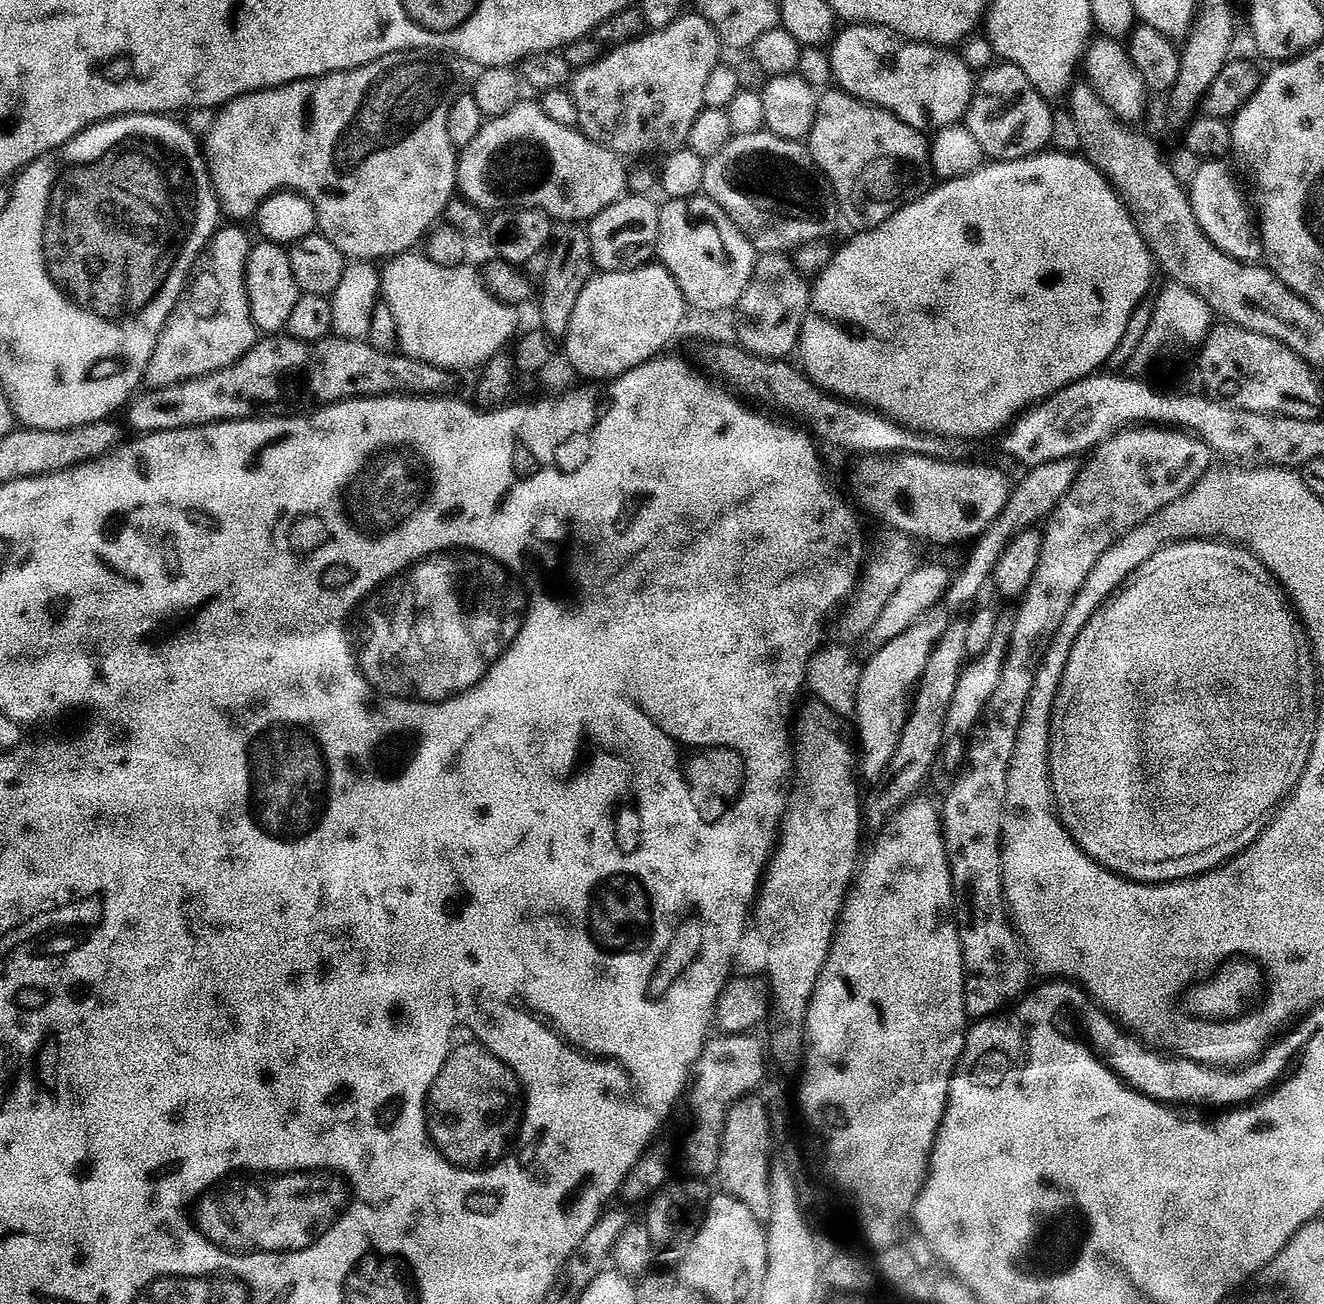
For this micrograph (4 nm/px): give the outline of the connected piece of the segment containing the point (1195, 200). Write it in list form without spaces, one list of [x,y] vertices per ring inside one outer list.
[[[1212,158],[1201,164],[1204,165],[1193,174],[1192,186],[1190,185],[1190,197],[1197,222],[1208,236],[1209,242],[1218,250],[1236,260],[1259,261],[1262,256],[1262,241],[1258,235],[1257,225],[1254,223],[1254,212],[1249,201],[1246,196],[1244,201],[1235,178],[1228,173],[1224,162]]]

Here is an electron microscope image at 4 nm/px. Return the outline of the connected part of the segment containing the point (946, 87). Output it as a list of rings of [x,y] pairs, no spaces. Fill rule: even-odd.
[[[853,23],[845,28],[835,37],[830,51],[835,83],[849,96],[897,114],[904,114],[908,104],[921,108],[936,130],[961,123],[967,117],[976,80],[955,51],[905,40],[874,24]]]

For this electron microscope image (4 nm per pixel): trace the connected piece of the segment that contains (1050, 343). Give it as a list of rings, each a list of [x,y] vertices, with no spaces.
[[[1045,150],[1038,156],[1021,160],[988,162],[977,172],[939,186],[921,200],[905,203],[877,228],[856,234],[841,252],[839,249],[833,255],[830,266],[815,277],[812,313],[805,318],[804,329],[801,327],[798,332],[798,356],[804,359],[803,371],[817,388],[867,406],[905,428],[945,438],[988,436],[999,428],[1007,429],[1021,413],[1041,400],[1103,369],[1100,367],[1119,350],[1132,324],[1132,311],[1152,288],[1154,261],[1116,189],[1083,155]]]

